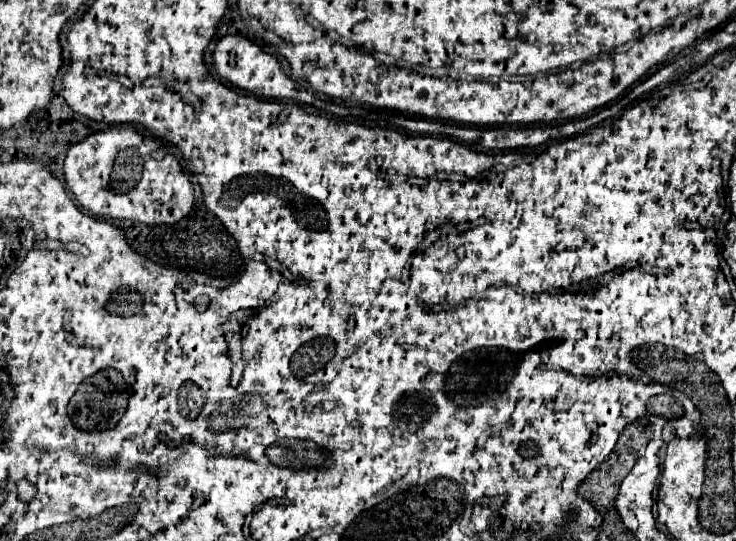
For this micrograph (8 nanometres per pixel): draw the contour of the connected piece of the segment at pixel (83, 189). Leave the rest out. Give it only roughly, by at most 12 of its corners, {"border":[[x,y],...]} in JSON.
{"border":[[129,126],[69,148],[65,186],[93,216],[179,222],[193,188]]}

